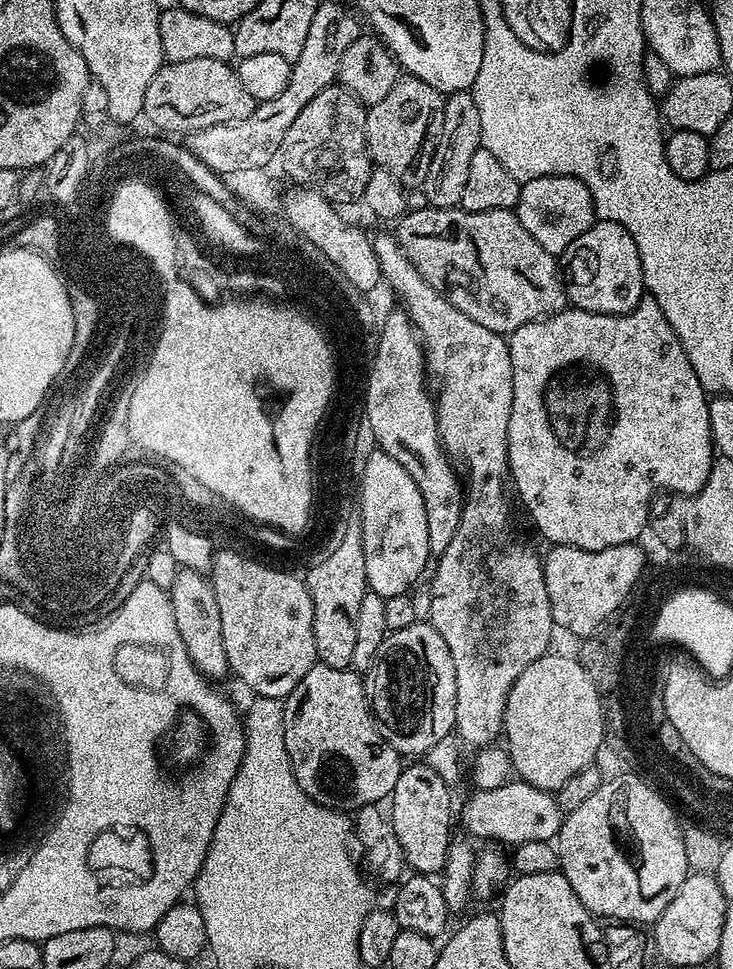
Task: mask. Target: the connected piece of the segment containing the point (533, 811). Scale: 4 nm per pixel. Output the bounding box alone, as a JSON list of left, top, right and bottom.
[458,778,562,846]

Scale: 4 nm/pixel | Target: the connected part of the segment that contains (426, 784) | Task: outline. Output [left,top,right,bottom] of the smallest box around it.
[390,762,454,874]

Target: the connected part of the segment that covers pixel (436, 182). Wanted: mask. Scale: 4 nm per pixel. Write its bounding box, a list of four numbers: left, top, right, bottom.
[422,91,482,208]

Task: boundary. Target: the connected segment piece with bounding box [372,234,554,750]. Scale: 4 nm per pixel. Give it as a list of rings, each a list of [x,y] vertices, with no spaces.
[[[373,235],[372,245],[374,246],[374,254],[378,254],[378,266],[380,267],[383,283],[385,285],[389,284],[389,286],[396,291],[397,298],[404,303],[401,304],[403,311],[407,312],[408,319],[412,321],[412,327],[416,329],[416,335],[419,336],[424,350],[427,375],[430,377],[431,383],[432,380],[436,383],[436,392],[434,388],[434,403],[436,406],[436,425],[438,426],[441,445],[449,457],[462,469],[464,509],[461,512],[461,518],[458,522],[458,530],[455,531],[450,546],[446,546],[446,550],[439,553],[437,560],[440,561],[436,564],[436,573],[433,574],[432,580],[430,579],[432,597],[430,598],[430,610],[428,611],[427,619],[430,621],[432,628],[438,630],[438,634],[442,634],[442,642],[446,642],[446,646],[450,650],[450,658],[454,662],[454,678],[456,679],[455,735],[457,737],[460,735],[461,742],[469,744],[472,750],[483,750],[495,741],[492,740],[495,736],[499,737],[501,735],[504,727],[506,698],[510,694],[514,682],[522,674],[522,670],[526,670],[526,666],[530,666],[538,658],[549,655],[551,648],[548,647],[552,644],[552,632],[554,633],[552,611],[550,610],[550,594],[546,594],[544,565],[542,563],[541,553],[536,553],[530,545],[523,544],[523,542],[516,537],[516,532],[512,529],[512,508],[508,505],[508,492],[504,489],[504,483],[507,485],[510,480],[510,473],[508,471],[508,427],[510,426],[510,410],[514,402],[514,374],[510,366],[510,350],[508,349],[507,339],[505,339],[501,333],[495,332],[494,330],[486,330],[486,326],[478,326],[478,322],[474,322],[474,318],[466,318],[466,314],[462,314],[462,310],[455,308],[443,294],[438,290],[434,290],[434,286],[430,286],[430,282],[426,282],[426,280],[414,270],[414,266],[410,260],[402,254],[395,235]]]

